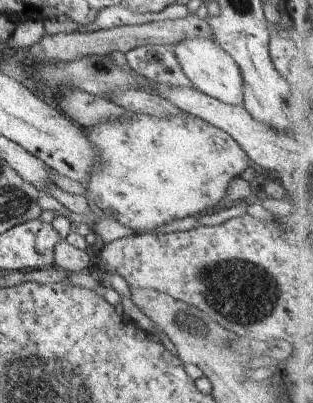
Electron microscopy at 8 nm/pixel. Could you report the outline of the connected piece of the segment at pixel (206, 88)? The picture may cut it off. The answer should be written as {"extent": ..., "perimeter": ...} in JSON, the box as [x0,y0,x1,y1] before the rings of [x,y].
{"extent":[170,37,244,105],"perimeter":[[[187,37],[176,42],[170,49],[195,89],[232,105],[244,104],[244,82],[241,69],[233,57],[215,41],[205,37]]]}

